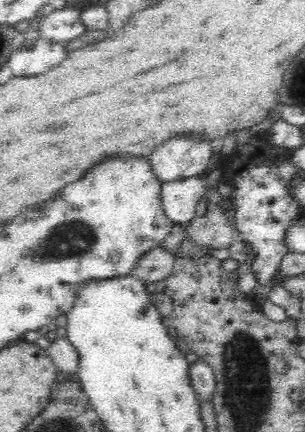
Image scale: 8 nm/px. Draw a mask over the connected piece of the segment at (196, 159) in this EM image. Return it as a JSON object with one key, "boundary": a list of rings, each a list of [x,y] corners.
{"boundary":[[[173,137],[149,156],[155,177],[166,184],[186,177],[198,176],[207,169],[214,154],[211,144],[197,137]]]}

